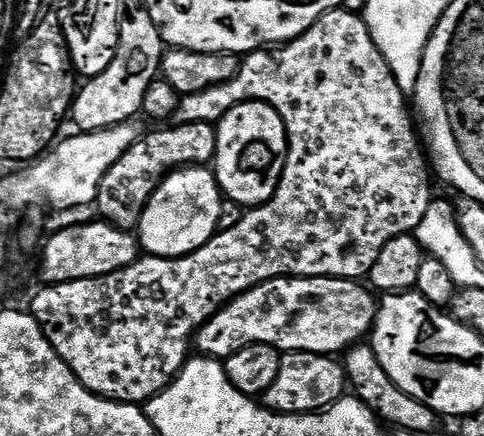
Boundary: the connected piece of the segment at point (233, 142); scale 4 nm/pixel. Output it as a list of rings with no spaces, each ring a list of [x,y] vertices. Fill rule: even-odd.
[[[242,102],[216,123],[218,139],[212,169],[218,186],[229,201],[243,208],[264,204],[276,192],[284,172],[288,140],[284,120],[263,102]]]

